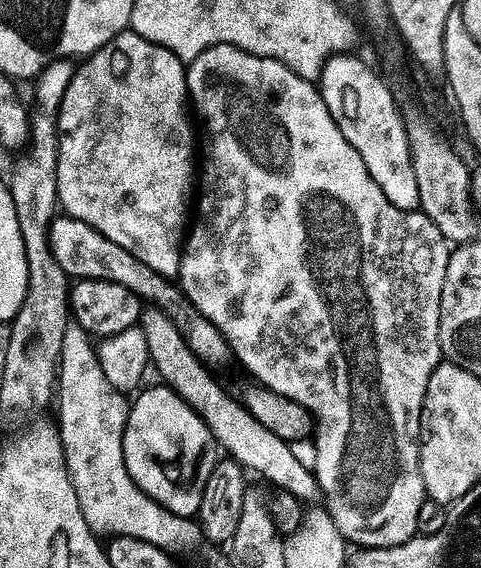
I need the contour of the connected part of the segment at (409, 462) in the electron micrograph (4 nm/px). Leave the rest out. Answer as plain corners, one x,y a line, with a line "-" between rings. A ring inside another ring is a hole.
220,43
217,47
207,47
197,59
187,64
186,70
188,72
188,94
190,96
191,106
194,108
195,114
197,111
205,123
205,137
204,139
202,137
204,176
200,179
200,220
197,221
196,228
194,228
193,231
191,228
190,238
187,240
186,246
182,252
180,274
178,276
179,286
182,288
187,302
191,304
195,310
199,311
201,315
208,318
208,320
224,334
224,342
232,346
233,356
238,360
238,363
240,359
241,365
256,378
253,380
255,380
259,386
267,387
269,391
273,391
282,397
286,397
290,401
294,401
310,412
313,420
318,421
318,430
314,435
314,442
318,453
318,463
315,469
316,479
320,483
320,490
323,498
326,500
326,510
332,514
334,525
338,525
338,529
342,533
344,540
352,545
357,543
357,548
360,549
404,547
410,540
417,538
419,529
418,513
421,512
422,505
426,500
424,482
422,481
422,469
420,468
422,424
425,422
424,402
426,401
428,386
430,385
430,377
434,377
434,373
439,369
444,359
442,345
440,344
442,293
446,285
446,273
450,265
450,257
452,256
453,248
450,246
448,240
442,237
438,225
434,225
434,221
430,221
430,217
426,217
423,211
403,211
394,205
390,205
390,201
386,201
386,193
382,193
382,189
378,189
378,181
374,181
374,177
370,177
370,169
366,169
366,161
362,161
362,157
358,157
358,149
354,149
354,145
350,145
350,141
346,141
346,137
342,137
342,129
338,129
334,117
330,117
330,109
326,109
326,101
320,96
317,84
308,83
306,80
303,80
302,77
298,77
297,73
294,73
290,68
287,68
286,65
282,65
278,61
252,56
242,49
231,47
225,43

